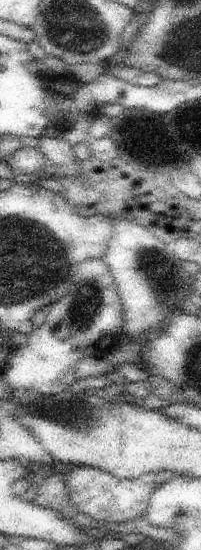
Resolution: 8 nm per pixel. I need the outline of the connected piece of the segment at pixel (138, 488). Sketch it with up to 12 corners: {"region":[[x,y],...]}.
{"region":[[68,470],[69,500],[103,522],[145,515],[158,475]]}

